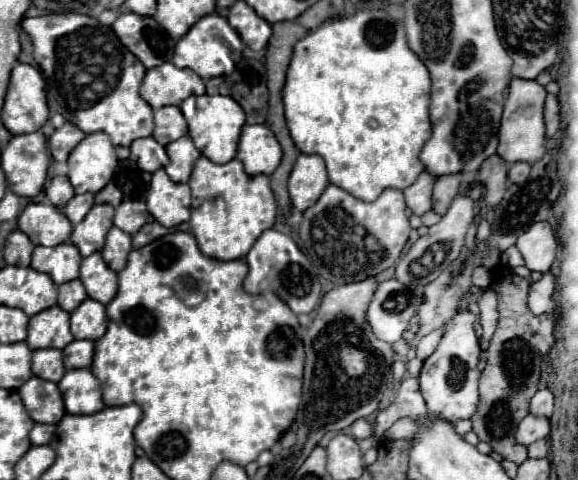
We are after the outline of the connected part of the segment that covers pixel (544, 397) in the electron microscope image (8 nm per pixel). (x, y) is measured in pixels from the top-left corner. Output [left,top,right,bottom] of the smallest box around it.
[530,388,554,418]

